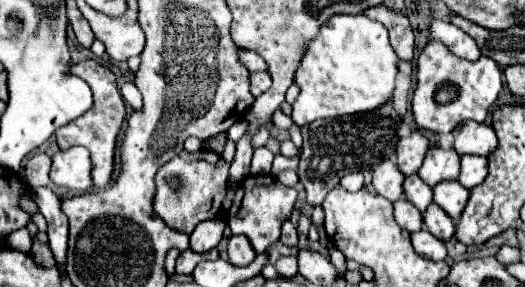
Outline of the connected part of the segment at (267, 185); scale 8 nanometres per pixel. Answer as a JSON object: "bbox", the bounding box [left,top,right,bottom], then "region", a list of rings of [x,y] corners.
{"bbox":[228,174,296,252],"region":[[[272,174],[266,176],[246,176],[242,184],[238,184],[236,198],[232,202],[232,208],[228,210],[228,226],[232,234],[244,234],[248,236],[252,248],[256,252],[262,252],[262,248],[268,248],[278,242],[280,238],[280,226],[290,218],[296,202],[296,188],[288,188],[280,184],[278,178]]]}

